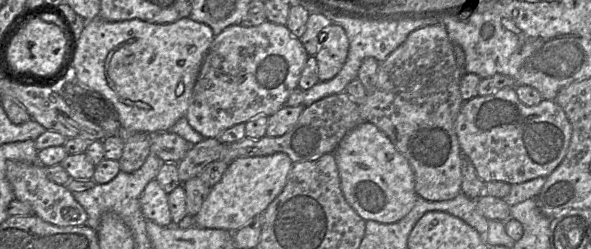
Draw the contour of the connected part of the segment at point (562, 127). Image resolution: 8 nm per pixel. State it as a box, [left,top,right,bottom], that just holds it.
[455,87,572,184]

